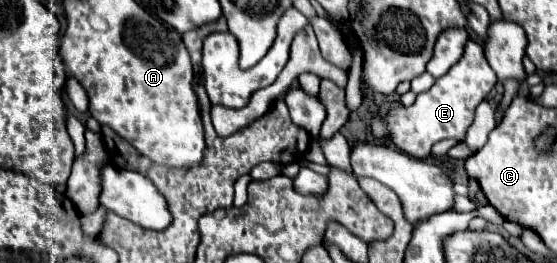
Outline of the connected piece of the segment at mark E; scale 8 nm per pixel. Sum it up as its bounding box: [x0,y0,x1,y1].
[371,40,497,160]

